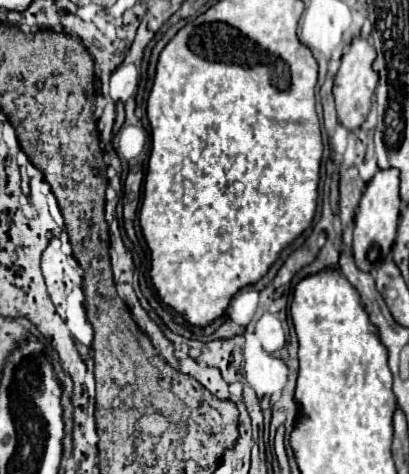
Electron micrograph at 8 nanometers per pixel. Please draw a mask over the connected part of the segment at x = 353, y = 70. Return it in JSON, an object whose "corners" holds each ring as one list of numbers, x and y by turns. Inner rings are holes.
{"corners":[[357,36,351,46,349,52,341,58,341,68,335,76,335,84,333,84,333,96,335,96,335,104,337,104,337,118,341,122,341,126,345,126,347,130,357,130,371,108,371,98,377,86,377,74,371,68,373,66,373,58,375,58,375,50,371,46,369,40]]}

